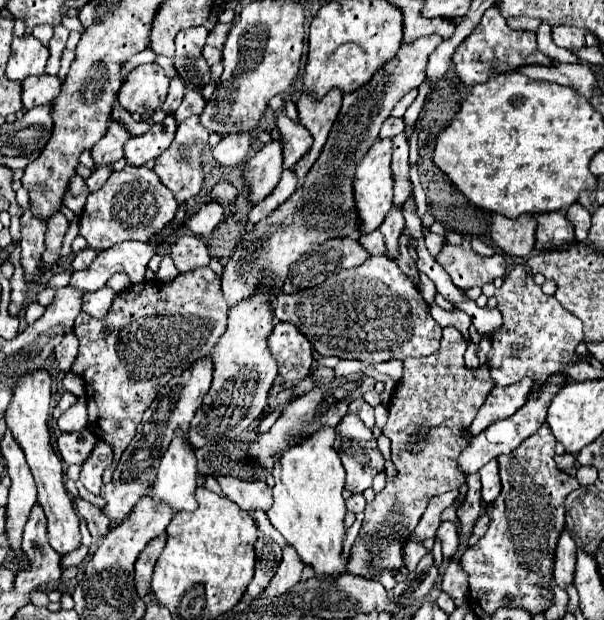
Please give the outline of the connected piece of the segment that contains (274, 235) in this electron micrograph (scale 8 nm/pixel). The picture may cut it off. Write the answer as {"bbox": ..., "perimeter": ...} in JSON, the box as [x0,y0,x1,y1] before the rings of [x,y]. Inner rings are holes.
{"bbox":[223,34,443,306],"perimeter":[[[433,34],[419,38],[409,46],[403,44],[397,56],[387,66],[383,66],[373,76],[373,80],[367,82],[367,86],[361,86],[359,90],[343,96],[343,106],[331,128],[329,140],[319,160],[309,170],[305,184],[295,190],[285,204],[277,206],[277,210],[263,218],[253,228],[253,232],[243,234],[233,256],[223,266],[223,294],[231,306],[233,302],[241,302],[241,298],[247,298],[247,294],[255,290],[255,286],[259,284],[259,276],[265,268],[269,268],[271,292],[277,294],[279,286],[283,284],[283,274],[287,274],[287,266],[291,266],[291,262],[295,262],[301,254],[311,252],[315,246],[319,246],[319,242],[325,242],[327,238],[359,238],[359,222],[355,218],[355,202],[351,190],[353,172],[359,160],[377,140],[381,124],[391,114],[393,106],[413,86],[419,86],[425,80],[427,58],[441,42],[443,38]]]}

